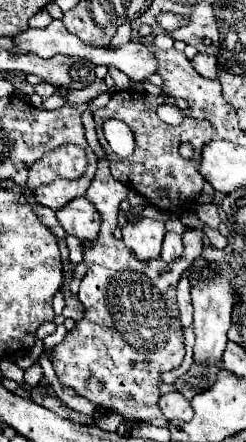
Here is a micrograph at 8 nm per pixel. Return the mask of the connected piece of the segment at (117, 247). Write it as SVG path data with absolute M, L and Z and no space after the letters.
M104 158L98 162L98 172L86 192L86 197L95 205L100 216L102 226L96 240L82 240L82 252L84 252L84 264L90 272L80 282L78 298L86 306L84 320L80 320L70 334L66 334L64 342L54 346L52 354L52 366L60 378L62 384L74 388L80 396L88 398L96 406L100 406L106 412L118 412L126 416L128 420L142 420L150 422L154 426L166 426L168 420L162 416L158 408L158 384L160 374L174 370L184 360L184 336L180 330L180 318L178 318L178 304L176 304L176 284L184 270L202 254L204 230L202 228L188 228L182 234L184 254L176 262L162 262L162 260L150 260L150 262L138 262L132 252L124 246L122 240L114 238L116 218L120 212L120 202L128 198L128 188L112 178L108 160Z

